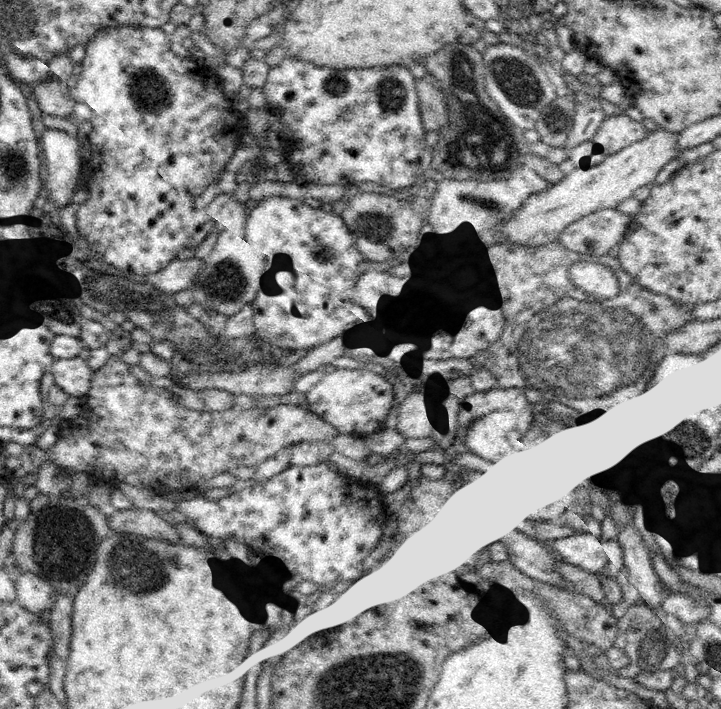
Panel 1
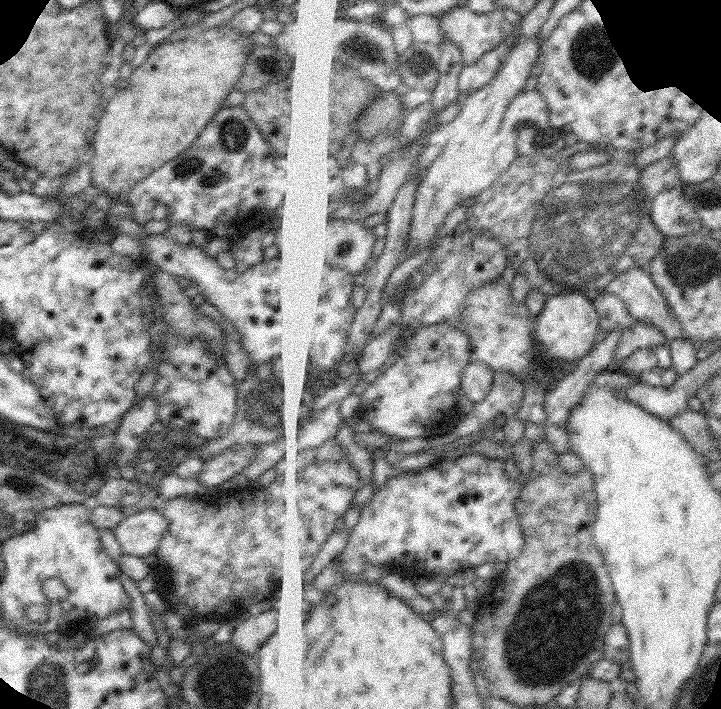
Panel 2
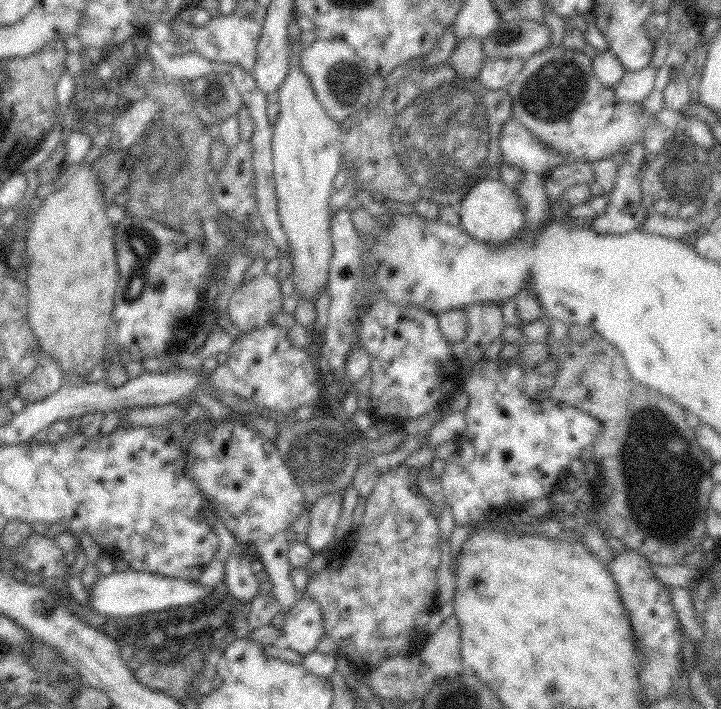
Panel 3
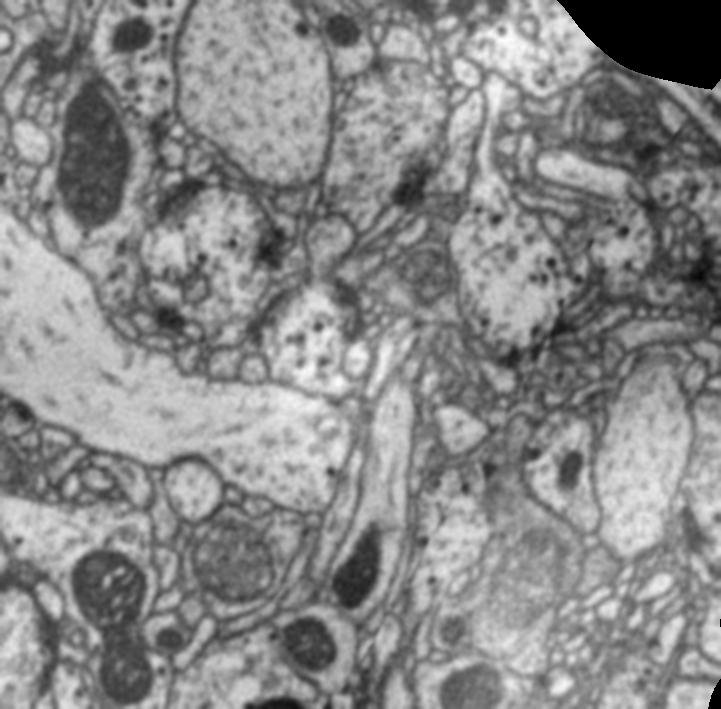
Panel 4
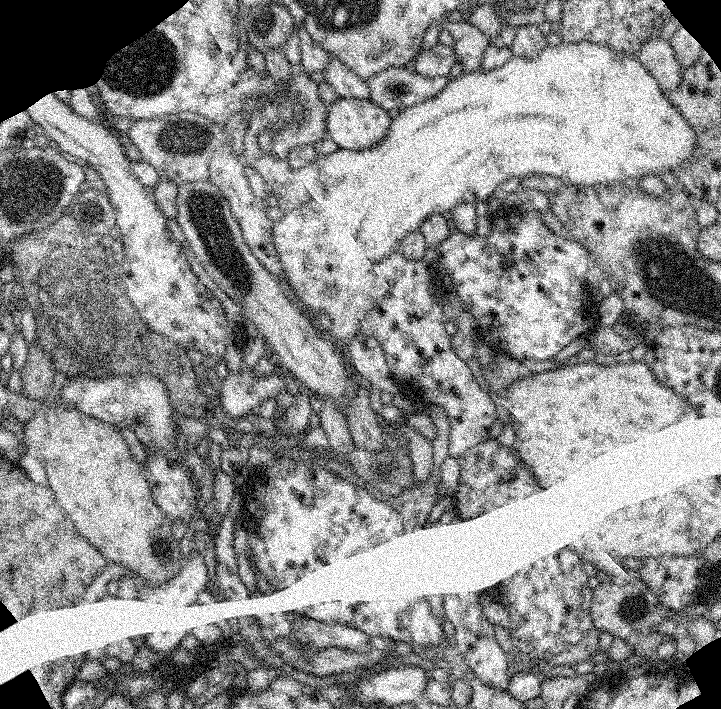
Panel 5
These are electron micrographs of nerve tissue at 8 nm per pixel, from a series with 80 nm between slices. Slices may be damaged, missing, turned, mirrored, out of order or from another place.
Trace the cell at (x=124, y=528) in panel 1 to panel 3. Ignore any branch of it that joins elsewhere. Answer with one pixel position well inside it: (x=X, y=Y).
(x=442, y=652)

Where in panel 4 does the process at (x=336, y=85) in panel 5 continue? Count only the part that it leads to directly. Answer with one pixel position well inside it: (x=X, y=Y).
(x=166, y=522)

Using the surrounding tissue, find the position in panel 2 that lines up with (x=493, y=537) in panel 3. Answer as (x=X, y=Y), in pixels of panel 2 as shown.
(x=373, y=576)

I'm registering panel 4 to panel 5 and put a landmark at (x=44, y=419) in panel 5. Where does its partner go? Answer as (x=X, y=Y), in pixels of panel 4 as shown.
(x=635, y=534)

